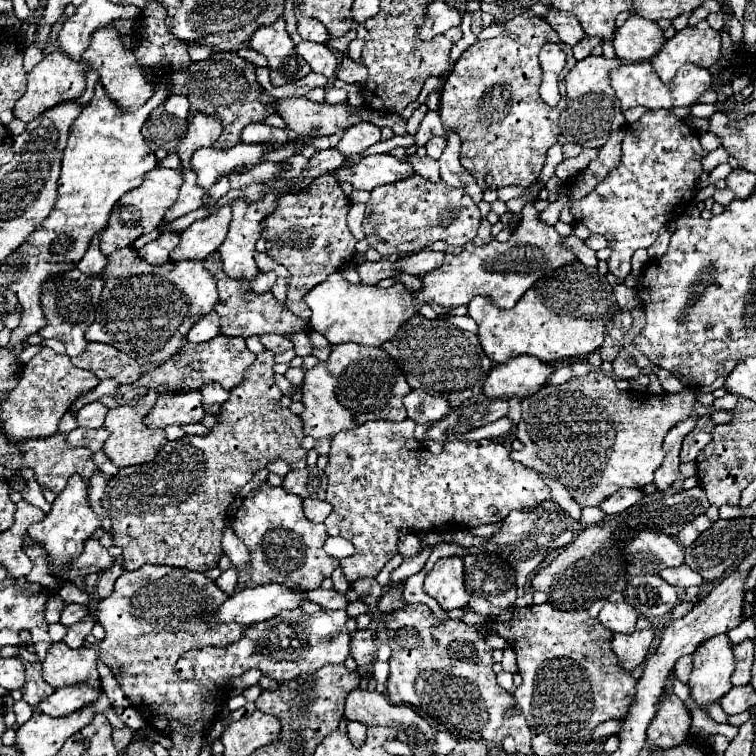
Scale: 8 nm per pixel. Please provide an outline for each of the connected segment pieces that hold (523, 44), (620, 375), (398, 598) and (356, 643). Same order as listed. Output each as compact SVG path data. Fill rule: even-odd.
M526 9L508 21L504 35L470 45L444 81L440 95L440 117L444 129L456 129L460 135L460 163L474 175L482 189L532 185L546 163L546 151L558 141L558 117L568 99L564 78L574 67L576 59L572 57L572 47L560 43L568 55L568 63L559 77L560 105L548 107L538 93L542 83L538 53L546 43L560 43L556 31L544 17ZM486 173L494 177L492 183L484 181Z
M626 349L620 351L620 355L614 359L612 365L614 365L616 379L632 379L632 377L636 377L640 373L640 369L630 363L630 355L628 355Z
M402 585L390 587L390 589L382 595L382 599L378 599L378 609L380 609L380 613L392 613L392 611L398 611L398 609L406 607L404 597L402 597L402 591L404 591Z
M356 629L352 633L352 657L358 665L376 661L376 639L372 629Z

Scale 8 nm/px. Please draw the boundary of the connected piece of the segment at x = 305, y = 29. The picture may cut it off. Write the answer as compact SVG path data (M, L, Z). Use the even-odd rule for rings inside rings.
M300 13L298 15L298 33L302 39L306 41L314 41L314 43L328 43L330 41L330 33L326 31L326 27L310 17L304 17Z

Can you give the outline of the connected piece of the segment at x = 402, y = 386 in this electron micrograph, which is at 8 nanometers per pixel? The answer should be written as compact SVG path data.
M356 343L332 345L330 357L306 371L302 387L302 421L304 433L314 439L334 437L344 429L354 429L366 421L406 419L402 399L410 393L410 385L394 359L380 347L362 347Z

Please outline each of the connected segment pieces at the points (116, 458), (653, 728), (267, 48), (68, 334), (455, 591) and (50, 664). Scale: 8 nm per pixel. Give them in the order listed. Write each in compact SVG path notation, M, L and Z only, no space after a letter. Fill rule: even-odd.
M148 391L146 395L138 397L138 405L120 405L108 411L106 415L106 423L104 427L110 431L110 437L104 443L104 451L106 455L110 455L110 459L118 465L118 467L130 467L130 465L140 465L140 463L148 463L150 459L154 459L158 455L158 451L162 449L162 445L168 443L164 429L150 429L144 423L144 417L150 413L150 409L154 407L156 399L154 399L154 391Z
M674 693L666 695L656 711L656 717L648 725L648 737L642 755L648 751L648 747L670 749L682 745L690 733L690 721L692 719L684 703Z
M282 17L274 25L260 27L250 37L250 49L262 53L268 59L272 85L286 85L298 81L312 71L310 65L296 55L294 41L286 33Z
M72 269L66 271L54 279L50 279L44 287L44 295L42 295L42 307L44 307L44 315L48 319L48 325L40 331L40 335L44 339L58 339L60 343L64 343L66 353L70 357L80 355L86 349L86 339L84 333L88 329L88 325L94 323L94 311L96 311L96 303L98 297L102 293L102 277L90 277L84 275L80 269Z
M458 557L438 559L424 581L424 591L430 597L434 597L444 611L466 607L470 595L464 589L462 559Z
M52 643L44 661L42 673L46 683L52 687L76 685L76 683L90 683L98 687L98 653L94 649L70 649L66 643Z

